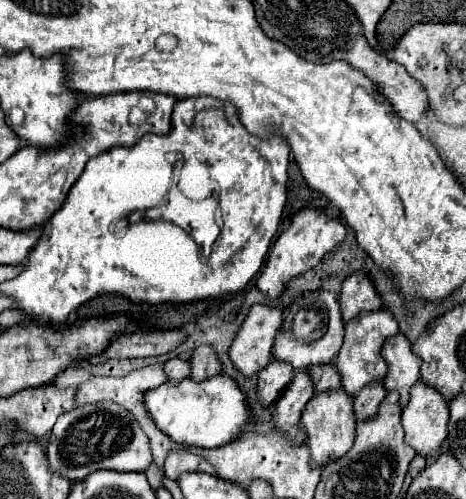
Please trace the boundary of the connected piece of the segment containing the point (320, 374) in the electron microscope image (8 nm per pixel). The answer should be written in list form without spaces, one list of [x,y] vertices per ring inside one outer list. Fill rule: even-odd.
[[[333,362],[325,366],[311,366],[309,372],[315,382],[315,392],[341,388],[341,374],[337,374],[337,368],[333,366]]]

